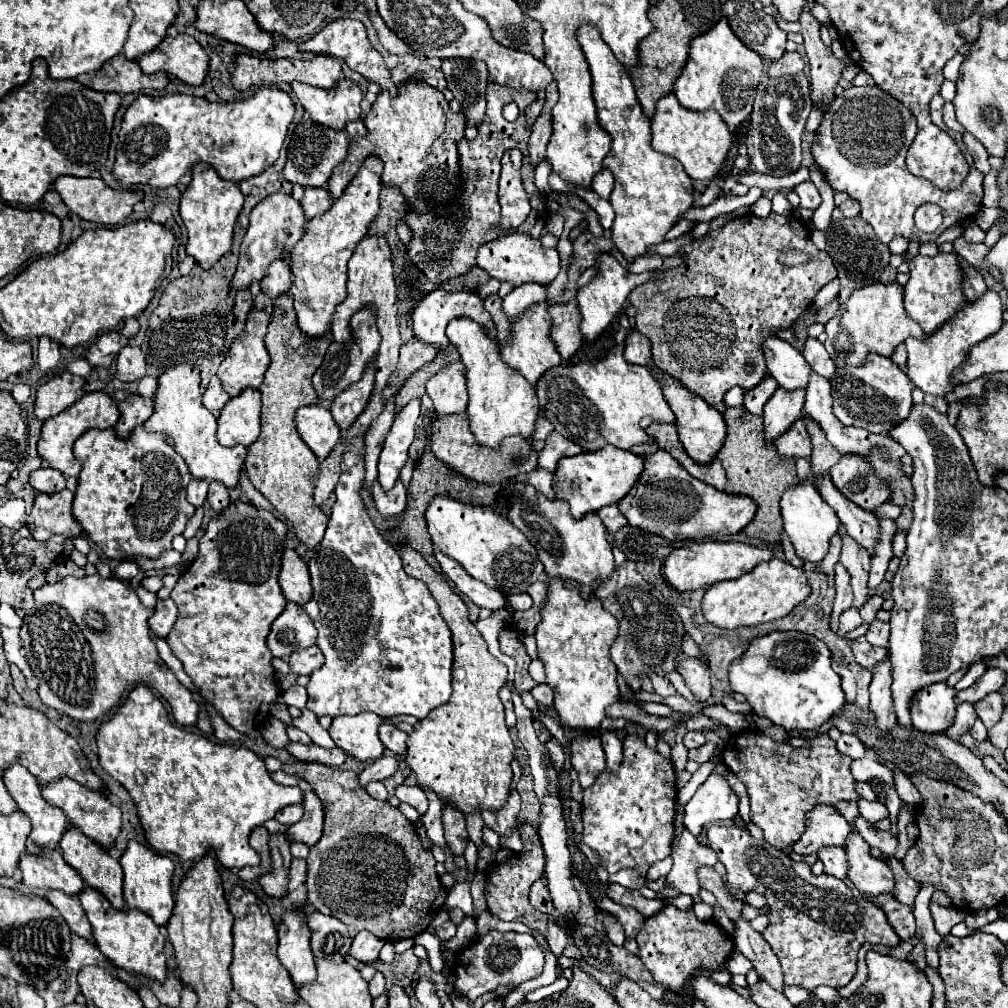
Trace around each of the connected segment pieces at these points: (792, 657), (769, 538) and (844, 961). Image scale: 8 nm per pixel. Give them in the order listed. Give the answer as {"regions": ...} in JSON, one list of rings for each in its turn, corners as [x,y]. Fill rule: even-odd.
{"regions":[[[[775,631],[765,637],[753,639],[745,655],[731,663],[729,681],[733,691],[747,697],[759,717],[767,717],[771,723],[783,725],[787,729],[815,731],[827,719],[831,719],[831,715],[837,715],[847,705],[847,697],[841,689],[841,677],[831,669],[831,651],[823,641],[799,631]]],[[[729,407],[723,413],[723,417],[727,421],[727,439],[717,457],[723,463],[723,469],[727,473],[725,493],[747,495],[757,503],[755,519],[749,523],[749,527],[743,529],[743,533],[751,539],[763,541],[769,547],[781,545],[783,519],[781,519],[779,499],[783,491],[799,483],[799,477],[795,473],[795,461],[779,459],[779,455],[775,455],[775,447],[767,447],[767,443],[763,443],[763,419],[761,417],[747,413],[743,407],[739,409]],[[741,415],[745,415],[745,421],[741,421]]],[[[713,825],[707,829],[707,837],[709,837],[709,847],[717,853],[719,861],[727,867],[727,883],[737,891],[743,893],[757,891],[767,897],[767,905],[771,913],[769,913],[769,927],[765,929],[763,937],[769,941],[775,955],[779,957],[785,969],[787,985],[797,985],[809,991],[813,991],[819,985],[827,985],[833,989],[843,987],[857,973],[857,951],[861,949],[863,943],[881,943],[891,947],[899,945],[899,939],[895,937],[857,937],[857,917],[865,921],[865,899],[857,901],[853,891],[845,885],[845,881],[835,879],[833,875],[827,873],[813,875],[807,863],[793,861],[787,853],[769,845],[767,841],[759,843],[759,839],[753,839],[747,829],[737,825],[729,825],[729,827]]]]}

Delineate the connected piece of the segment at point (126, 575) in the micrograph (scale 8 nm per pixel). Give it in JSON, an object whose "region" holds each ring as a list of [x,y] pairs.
{"region":[[[121,561],[119,567],[115,569],[115,577],[123,581],[131,581],[139,573],[139,565],[133,561]]]}

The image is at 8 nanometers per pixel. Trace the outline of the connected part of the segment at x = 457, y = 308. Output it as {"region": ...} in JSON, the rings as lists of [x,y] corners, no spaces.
{"region":[[[435,289],[435,291],[431,291],[431,293],[415,307],[415,311],[413,311],[413,315],[411,315],[413,335],[415,335],[421,343],[425,343],[425,345],[435,345],[435,347],[439,347],[439,349],[447,349],[447,347],[451,345],[451,341],[449,341],[447,335],[445,335],[445,327],[449,325],[449,321],[459,319],[459,317],[469,317],[469,319],[473,319],[475,323],[479,323],[479,325],[487,331],[487,335],[489,335],[495,343],[499,343],[499,341],[497,341],[497,327],[495,327],[495,323],[493,323],[491,313],[483,307],[483,301],[481,301],[479,295],[469,293],[469,291],[459,291],[459,293],[451,293],[451,291],[445,291],[445,289]]]}

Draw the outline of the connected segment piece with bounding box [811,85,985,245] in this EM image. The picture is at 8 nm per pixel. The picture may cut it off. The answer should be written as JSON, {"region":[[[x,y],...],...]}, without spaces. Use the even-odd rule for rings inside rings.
{"region":[[[851,87],[845,89],[841,97],[835,97],[833,109],[823,117],[817,139],[811,143],[811,153],[815,163],[823,169],[835,191],[847,191],[851,199],[859,201],[861,217],[873,227],[875,235],[883,245],[889,245],[897,235],[907,241],[919,239],[919,243],[935,241],[937,235],[953,225],[963,225],[973,219],[983,207],[983,173],[973,165],[973,157],[967,153],[962,134],[950,130],[943,122],[945,101],[937,94],[931,99],[931,118],[935,124],[947,132],[960,147],[971,171],[961,189],[939,191],[933,183],[915,177],[907,171],[905,155],[915,137],[915,117],[897,99],[889,97],[885,91],[873,87]],[[861,95],[861,103],[859,103]],[[923,203],[937,203],[943,209],[943,225],[935,233],[921,233],[915,227],[913,213]]]}

